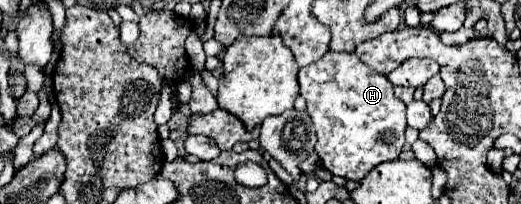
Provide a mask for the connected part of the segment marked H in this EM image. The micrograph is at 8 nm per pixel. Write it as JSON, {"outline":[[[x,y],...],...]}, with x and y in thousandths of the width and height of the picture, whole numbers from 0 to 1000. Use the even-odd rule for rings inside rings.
{"outline":[[[628,255],[612,304],[582,324],[574,343],[574,422],[578,471],[589,500],[589,559],[601,588],[608,647],[605,745],[616,775],[616,804],[643,863],[658,863],[670,882],[701,873],[724,804],[762,784],[770,725],[777,706],[777,510],[758,480],[754,412],[743,373],[697,324],[681,265],[643,265]]]}

